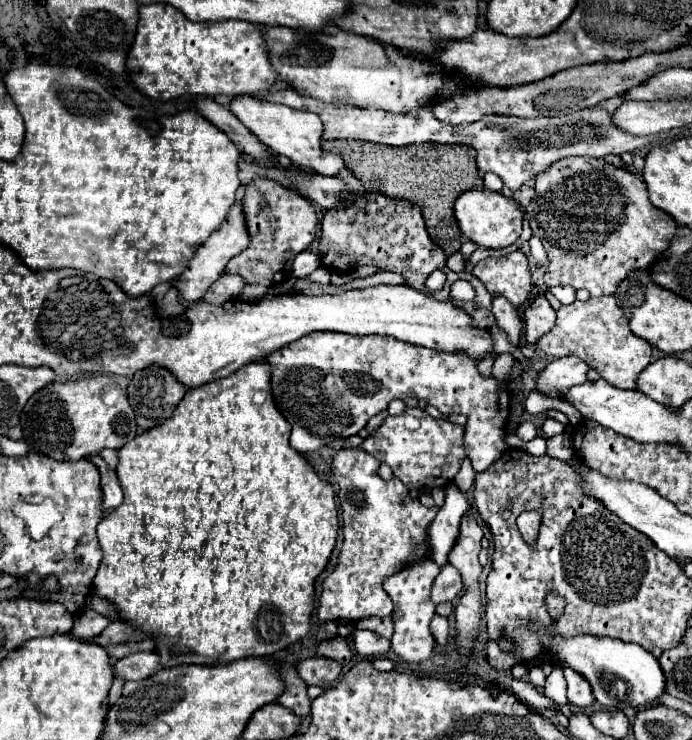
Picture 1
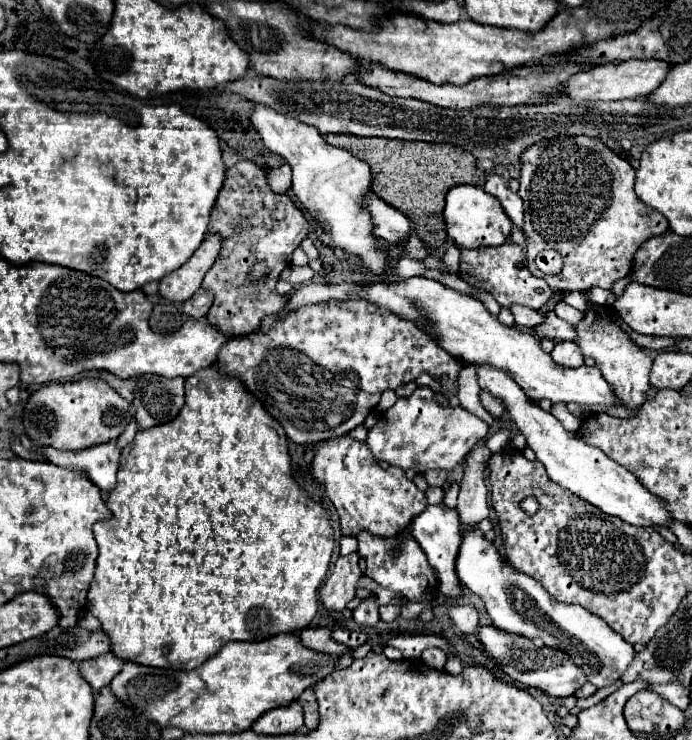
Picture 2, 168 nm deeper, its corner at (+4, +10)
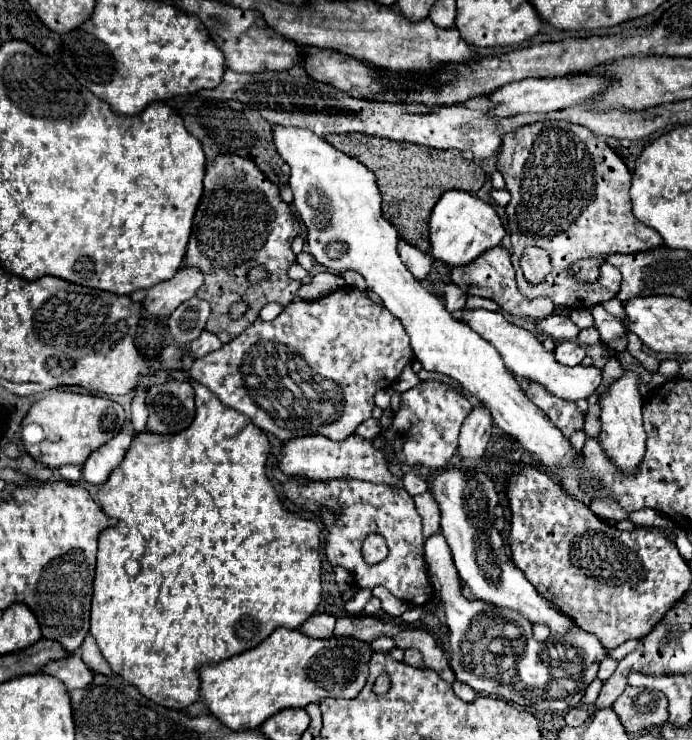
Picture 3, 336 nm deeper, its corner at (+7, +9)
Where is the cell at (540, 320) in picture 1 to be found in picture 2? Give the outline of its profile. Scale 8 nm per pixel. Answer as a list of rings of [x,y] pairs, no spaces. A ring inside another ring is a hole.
[[[548,311],[544,315],[544,321],[540,325],[536,325],[532,331],[542,337],[542,339],[552,339],[552,341],[572,341],[572,329],[574,325],[562,321],[556,317],[554,311]]]

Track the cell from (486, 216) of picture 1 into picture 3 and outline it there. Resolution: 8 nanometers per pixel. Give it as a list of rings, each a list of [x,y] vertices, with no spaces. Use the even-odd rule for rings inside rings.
[[[447,192],[435,206],[429,218],[429,242],[431,258],[441,262],[447,268],[471,264],[485,250],[491,250],[501,244],[505,228],[495,212],[495,208],[469,192]]]

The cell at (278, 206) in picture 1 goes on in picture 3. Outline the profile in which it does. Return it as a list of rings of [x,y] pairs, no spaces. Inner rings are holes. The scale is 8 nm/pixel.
[[[235,154],[207,160],[203,196],[199,200],[197,214],[193,216],[193,230],[181,264],[183,268],[199,268],[205,276],[203,286],[197,290],[197,298],[211,304],[211,316],[205,328],[207,332],[227,344],[257,320],[259,310],[265,304],[279,302],[281,306],[287,306],[297,298],[301,280],[289,278],[287,270],[295,262],[291,242],[299,230],[299,220],[291,212],[289,204],[281,200],[279,188],[269,182],[251,160]],[[257,266],[267,270],[269,278],[259,284],[249,284],[247,274]],[[239,300],[249,302],[249,310],[243,318],[231,320],[227,314],[229,306]]]

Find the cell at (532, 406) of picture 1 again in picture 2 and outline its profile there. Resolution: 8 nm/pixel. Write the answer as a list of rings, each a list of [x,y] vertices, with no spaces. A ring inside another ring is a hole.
[[[480,391],[480,401],[482,401],[482,405],[484,405],[494,417],[499,417],[504,413],[504,405],[502,401],[498,398],[492,397],[490,393]]]

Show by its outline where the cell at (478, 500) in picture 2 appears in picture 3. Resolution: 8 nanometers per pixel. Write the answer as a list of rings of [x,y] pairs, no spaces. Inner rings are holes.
[[[477,406],[469,412],[459,434],[459,456],[463,466],[477,466],[485,452],[493,430],[493,418],[485,406]]]

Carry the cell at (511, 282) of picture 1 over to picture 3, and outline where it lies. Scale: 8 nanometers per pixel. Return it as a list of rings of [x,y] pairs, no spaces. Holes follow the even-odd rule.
[[[497,246],[485,254],[481,254],[481,258],[469,266],[457,266],[457,270],[451,270],[451,282],[455,286],[459,286],[467,296],[481,296],[481,298],[489,298],[493,302],[499,304],[499,308],[503,312],[509,312],[513,316],[525,316],[525,318],[545,318],[553,312],[553,302],[549,302],[549,298],[537,298],[537,300],[525,300],[519,290],[517,290],[517,282],[515,282],[515,270],[511,266],[511,254],[503,248]]]

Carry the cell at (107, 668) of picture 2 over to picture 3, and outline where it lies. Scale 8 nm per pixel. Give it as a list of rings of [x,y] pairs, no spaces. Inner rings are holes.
[[[79,654],[67,656],[63,660],[53,660],[53,662],[49,662],[49,666],[45,664],[41,668],[41,672],[59,678],[65,684],[67,690],[75,690],[75,688],[87,686],[89,678],[93,678],[93,672],[81,662]]]

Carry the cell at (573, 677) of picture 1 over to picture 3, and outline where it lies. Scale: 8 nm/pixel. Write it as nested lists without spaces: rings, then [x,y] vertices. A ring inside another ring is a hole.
[[[441,534],[425,542],[425,558],[431,570],[431,584],[439,592],[445,610],[451,650],[449,666],[459,682],[483,696],[497,696],[523,706],[533,714],[567,712],[581,704],[587,686],[597,676],[601,658],[609,654],[593,634],[577,628],[565,636],[551,634],[545,642],[537,642],[531,622],[517,610],[469,600],[461,594],[459,576]]]

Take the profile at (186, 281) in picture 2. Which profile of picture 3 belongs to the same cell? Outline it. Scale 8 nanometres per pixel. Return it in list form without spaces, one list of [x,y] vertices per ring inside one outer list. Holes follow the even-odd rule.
[[[181,268],[169,282],[149,288],[143,306],[151,316],[169,316],[179,304],[195,296],[201,282],[203,278],[197,268]]]

